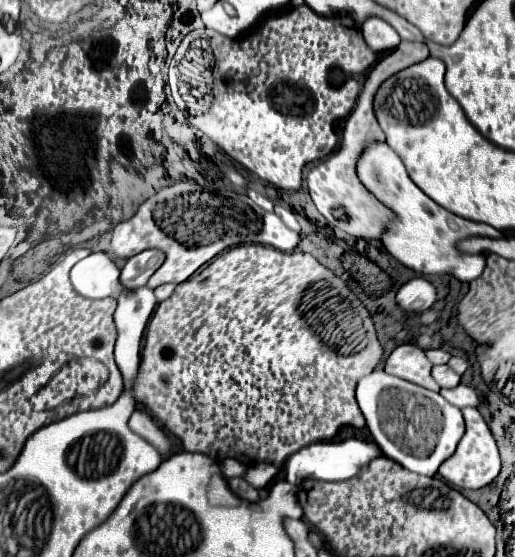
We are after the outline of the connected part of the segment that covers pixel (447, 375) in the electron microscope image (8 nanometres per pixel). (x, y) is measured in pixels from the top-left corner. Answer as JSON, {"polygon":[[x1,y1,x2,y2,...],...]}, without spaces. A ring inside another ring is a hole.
{"polygon":[[437,365,437,367,433,367,433,379,439,383,439,387,451,389,459,383,461,377,457,373,453,373,453,369,449,365]]}

